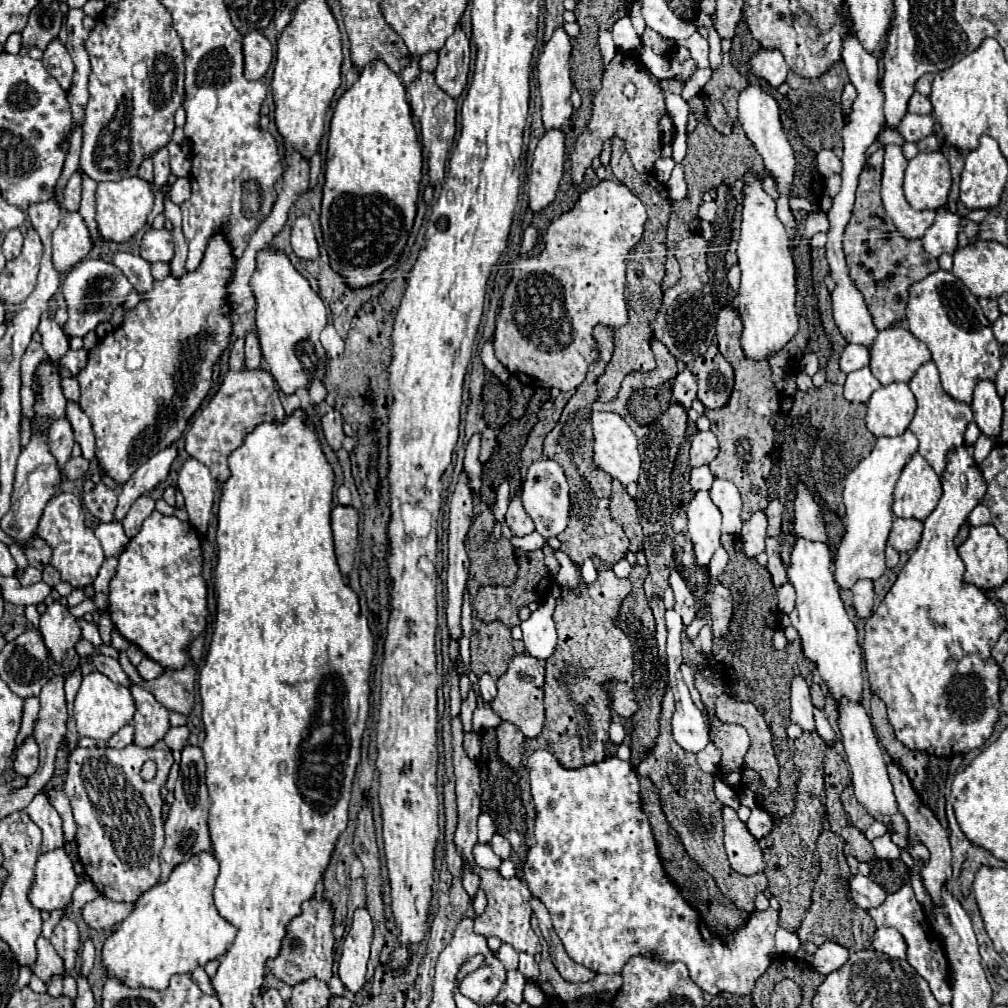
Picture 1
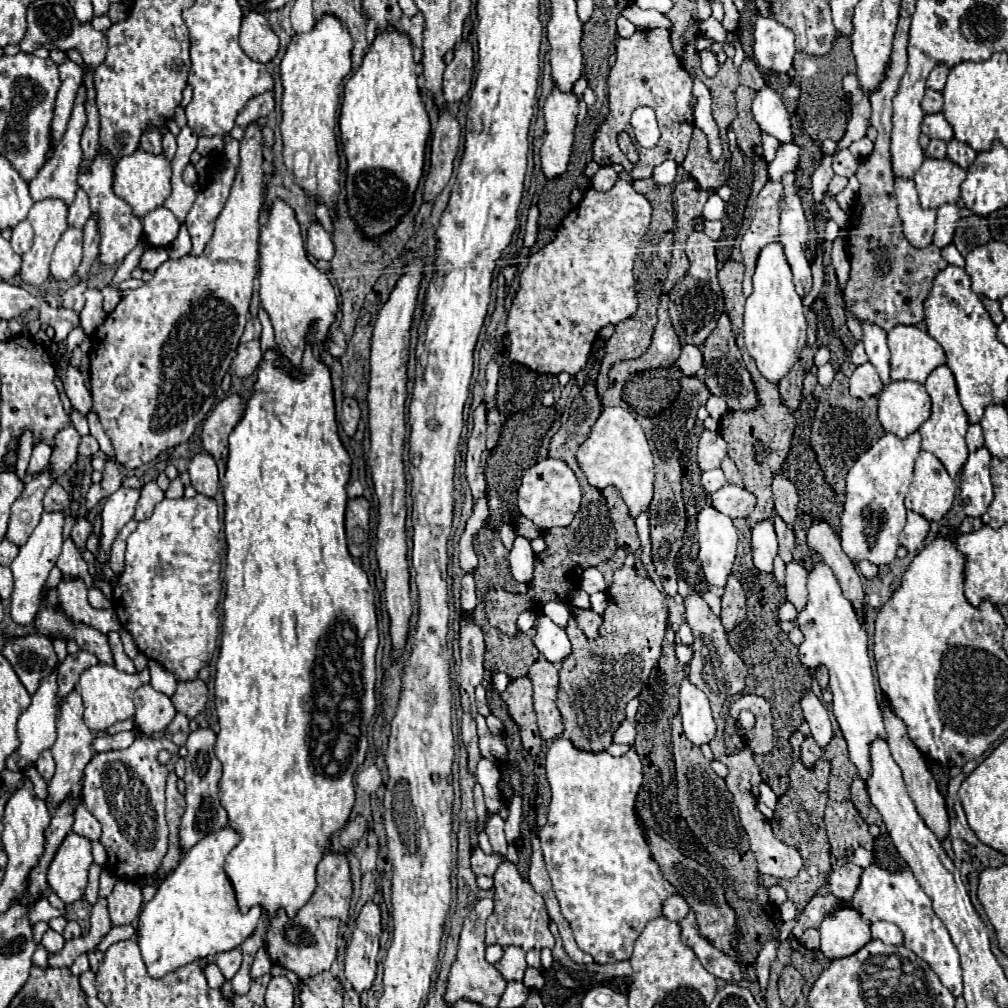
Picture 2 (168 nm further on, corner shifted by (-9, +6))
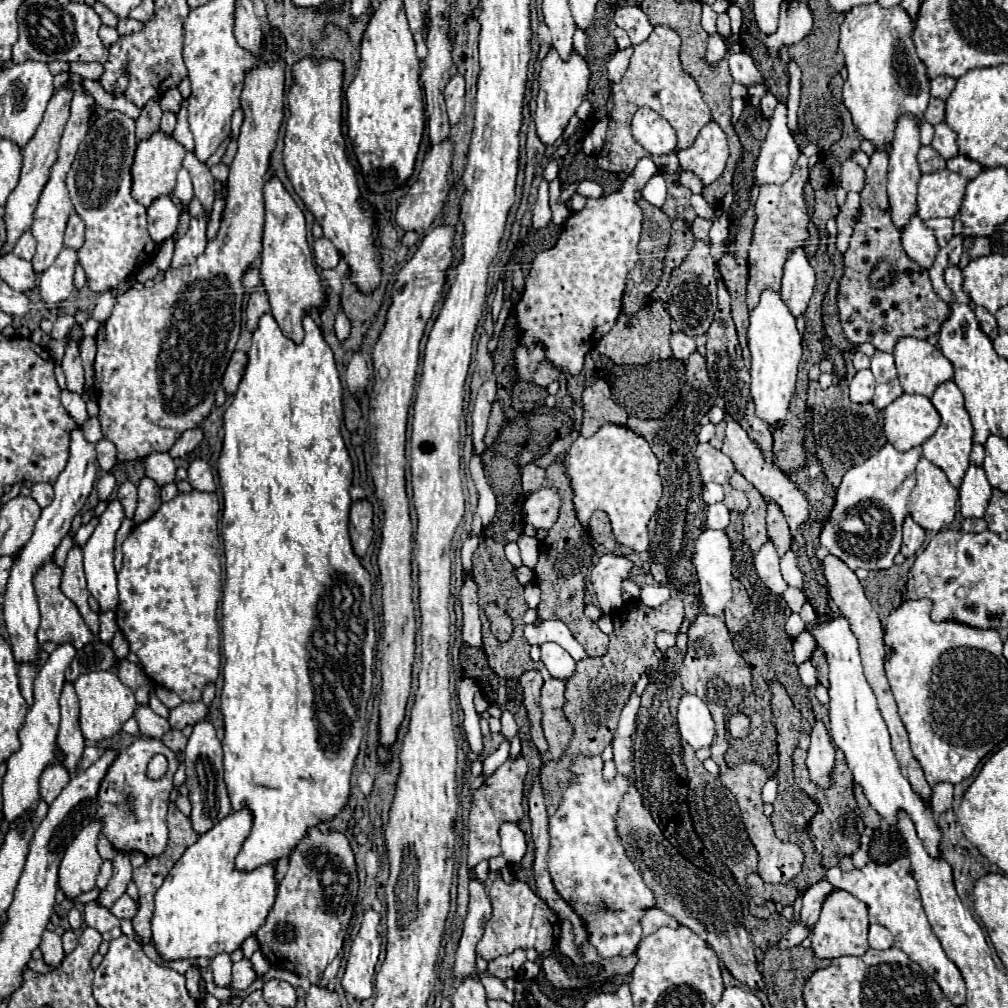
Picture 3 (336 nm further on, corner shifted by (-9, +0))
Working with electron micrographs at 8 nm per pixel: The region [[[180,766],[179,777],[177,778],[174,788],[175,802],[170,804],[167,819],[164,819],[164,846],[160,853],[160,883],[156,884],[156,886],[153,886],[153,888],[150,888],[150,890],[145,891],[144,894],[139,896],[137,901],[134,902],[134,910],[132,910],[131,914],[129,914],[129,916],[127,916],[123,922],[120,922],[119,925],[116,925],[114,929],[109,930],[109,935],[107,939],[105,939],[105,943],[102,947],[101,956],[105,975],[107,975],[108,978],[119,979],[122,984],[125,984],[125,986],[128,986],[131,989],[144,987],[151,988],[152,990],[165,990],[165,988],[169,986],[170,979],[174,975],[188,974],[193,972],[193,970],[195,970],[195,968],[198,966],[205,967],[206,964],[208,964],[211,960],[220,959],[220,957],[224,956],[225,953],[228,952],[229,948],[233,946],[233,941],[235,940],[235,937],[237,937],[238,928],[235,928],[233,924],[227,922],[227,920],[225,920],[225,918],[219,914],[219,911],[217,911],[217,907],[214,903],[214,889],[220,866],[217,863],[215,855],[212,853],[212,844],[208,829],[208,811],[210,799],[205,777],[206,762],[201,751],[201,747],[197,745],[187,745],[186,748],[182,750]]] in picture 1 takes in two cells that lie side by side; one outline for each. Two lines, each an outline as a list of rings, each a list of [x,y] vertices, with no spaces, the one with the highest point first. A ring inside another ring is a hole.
[[[187,745],[182,750],[179,777],[175,783],[175,802],[170,804],[167,819],[164,819],[164,846],[160,853],[160,883],[169,879],[174,868],[191,860],[201,852],[212,852],[208,829],[210,799],[206,785],[206,762],[201,747]]]
[[[201,852],[191,860],[174,868],[165,882],[156,884],[134,902],[131,914],[109,930],[102,947],[102,964],[108,978],[119,979],[122,984],[135,988],[165,990],[176,974],[188,974],[198,966],[205,967],[211,960],[220,959],[233,946],[238,928],[227,922],[217,911],[214,889],[220,866],[212,852]]]

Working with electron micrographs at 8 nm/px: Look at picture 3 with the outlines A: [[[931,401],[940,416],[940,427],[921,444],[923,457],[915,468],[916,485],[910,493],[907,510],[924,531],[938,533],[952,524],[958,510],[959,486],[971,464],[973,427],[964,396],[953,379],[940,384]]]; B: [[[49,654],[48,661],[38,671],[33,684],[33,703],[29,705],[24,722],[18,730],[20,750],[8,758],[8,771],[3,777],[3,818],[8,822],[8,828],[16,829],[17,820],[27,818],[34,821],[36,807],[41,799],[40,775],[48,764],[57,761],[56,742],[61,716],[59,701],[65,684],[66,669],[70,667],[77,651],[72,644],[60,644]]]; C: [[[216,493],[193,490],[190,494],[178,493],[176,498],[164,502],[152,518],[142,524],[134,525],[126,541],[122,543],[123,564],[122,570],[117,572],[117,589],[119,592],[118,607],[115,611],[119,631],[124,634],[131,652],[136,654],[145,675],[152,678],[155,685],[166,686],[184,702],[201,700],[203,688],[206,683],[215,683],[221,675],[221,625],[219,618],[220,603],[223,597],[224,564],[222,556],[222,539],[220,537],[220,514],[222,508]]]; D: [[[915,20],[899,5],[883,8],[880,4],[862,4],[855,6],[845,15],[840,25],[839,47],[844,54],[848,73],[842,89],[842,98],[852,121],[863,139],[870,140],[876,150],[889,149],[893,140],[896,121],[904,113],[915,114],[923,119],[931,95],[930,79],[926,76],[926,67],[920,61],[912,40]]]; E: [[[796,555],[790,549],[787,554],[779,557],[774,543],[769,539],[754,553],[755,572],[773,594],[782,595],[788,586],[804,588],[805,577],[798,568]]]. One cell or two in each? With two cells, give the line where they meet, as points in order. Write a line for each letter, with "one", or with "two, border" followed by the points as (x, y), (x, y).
A: two, border (923, 457), (937, 465), (947, 479), (958, 489)
B: one
C: one
D: one
E: two, border (779, 557), (780, 573), (787, 586)

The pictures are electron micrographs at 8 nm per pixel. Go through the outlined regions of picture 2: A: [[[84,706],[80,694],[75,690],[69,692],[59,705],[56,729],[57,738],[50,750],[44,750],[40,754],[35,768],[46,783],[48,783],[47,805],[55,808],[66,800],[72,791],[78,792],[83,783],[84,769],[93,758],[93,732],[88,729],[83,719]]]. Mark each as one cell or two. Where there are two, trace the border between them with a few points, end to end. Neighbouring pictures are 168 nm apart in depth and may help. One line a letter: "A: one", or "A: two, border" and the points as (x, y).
A: two, border (50, 750), (55, 769), (48, 783)

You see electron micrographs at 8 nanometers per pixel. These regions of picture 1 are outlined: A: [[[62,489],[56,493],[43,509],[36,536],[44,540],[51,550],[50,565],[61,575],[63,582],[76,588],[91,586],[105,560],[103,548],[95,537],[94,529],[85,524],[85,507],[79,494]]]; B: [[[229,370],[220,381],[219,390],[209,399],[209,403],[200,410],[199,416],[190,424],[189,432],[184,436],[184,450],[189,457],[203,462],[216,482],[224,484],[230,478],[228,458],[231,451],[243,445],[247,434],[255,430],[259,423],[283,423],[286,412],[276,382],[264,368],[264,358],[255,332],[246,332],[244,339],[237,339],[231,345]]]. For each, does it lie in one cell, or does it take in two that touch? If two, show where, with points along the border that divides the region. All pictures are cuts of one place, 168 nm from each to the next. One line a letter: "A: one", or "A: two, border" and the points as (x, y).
A: one
B: two, border (244, 339), (244, 363), (250, 368), (262, 367)

